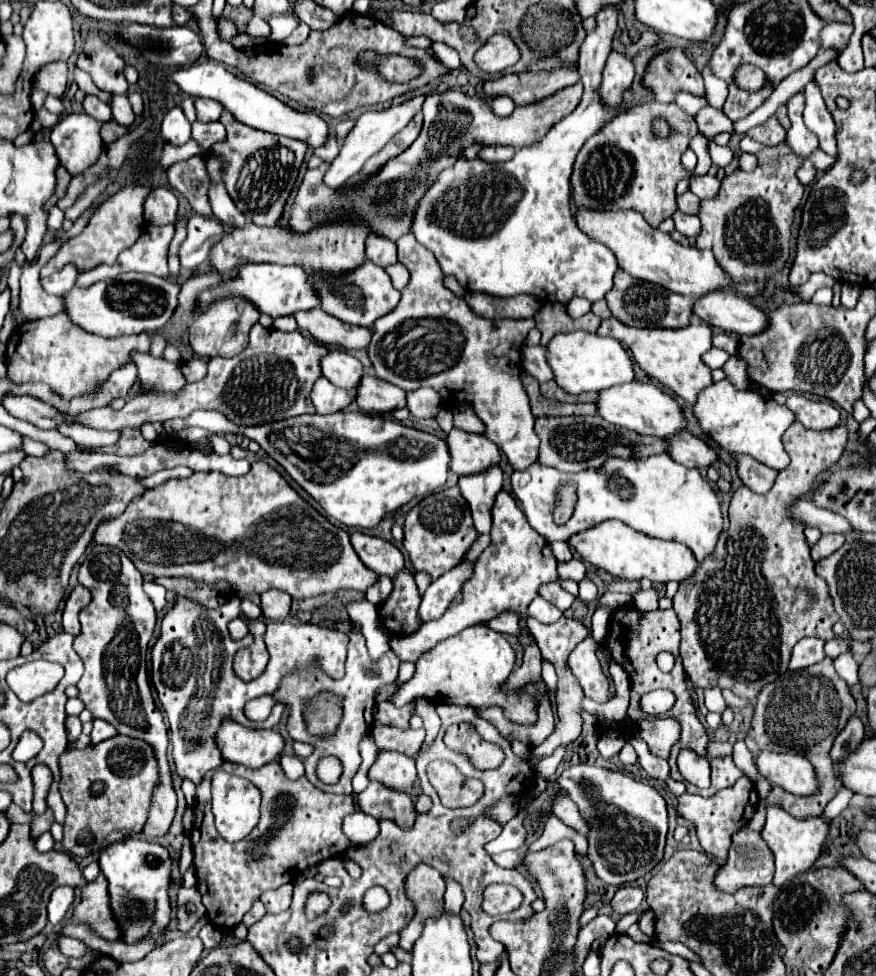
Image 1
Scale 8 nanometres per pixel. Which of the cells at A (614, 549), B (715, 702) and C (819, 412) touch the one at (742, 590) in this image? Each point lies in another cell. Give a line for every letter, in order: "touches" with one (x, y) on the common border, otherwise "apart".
A: touches (691, 574)
B: touches (713, 686)
C: touches (816, 429)

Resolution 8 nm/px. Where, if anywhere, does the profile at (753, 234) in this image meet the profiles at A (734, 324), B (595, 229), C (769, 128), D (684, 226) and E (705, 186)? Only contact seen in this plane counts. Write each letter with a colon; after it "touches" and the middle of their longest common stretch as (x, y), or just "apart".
A: touches (740, 295)
B: touches (717, 263)
C: touches (762, 143)
D: touches (700, 225)
E: touches (714, 195)

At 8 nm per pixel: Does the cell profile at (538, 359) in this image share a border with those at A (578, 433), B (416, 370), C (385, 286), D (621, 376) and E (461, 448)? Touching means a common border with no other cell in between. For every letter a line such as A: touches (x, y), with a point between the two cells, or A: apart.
A: apart
B: touches (521, 358)
C: apart
D: touches (549, 363)
E: apart

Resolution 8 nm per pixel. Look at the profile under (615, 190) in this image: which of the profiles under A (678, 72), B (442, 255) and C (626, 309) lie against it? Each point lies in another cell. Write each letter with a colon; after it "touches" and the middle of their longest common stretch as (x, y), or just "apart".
A: touches (661, 101)
B: touches (583, 144)
C: apart

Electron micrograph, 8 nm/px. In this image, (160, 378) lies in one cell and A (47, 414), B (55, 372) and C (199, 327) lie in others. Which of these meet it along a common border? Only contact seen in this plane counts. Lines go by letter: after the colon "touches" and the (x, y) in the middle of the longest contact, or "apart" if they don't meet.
A: touches (166, 392)
B: touches (137, 351)
C: apart

